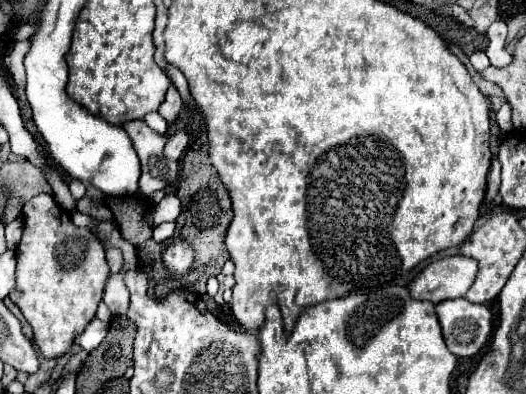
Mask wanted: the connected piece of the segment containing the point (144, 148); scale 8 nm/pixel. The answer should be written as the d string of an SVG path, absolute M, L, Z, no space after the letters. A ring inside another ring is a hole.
M143 120L125 122L125 132L133 140L133 146L141 158L141 180L139 188L145 194L163 190L179 178L179 162L169 162L163 158L165 136L153 132Z

